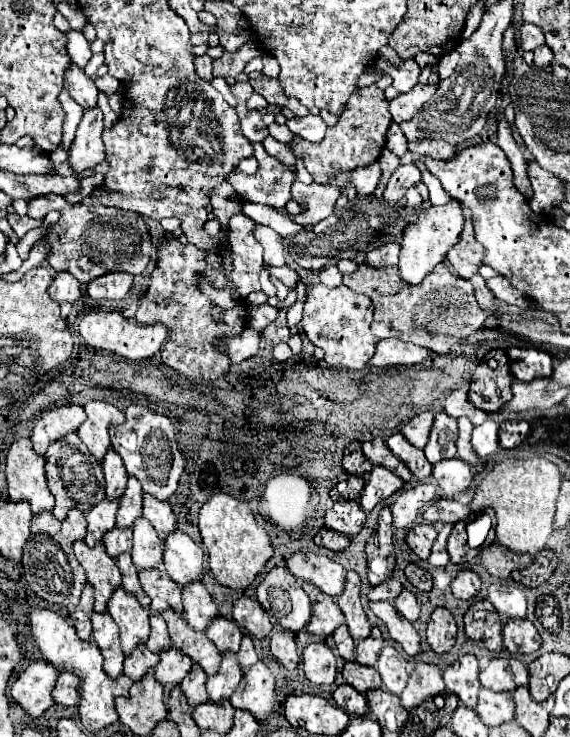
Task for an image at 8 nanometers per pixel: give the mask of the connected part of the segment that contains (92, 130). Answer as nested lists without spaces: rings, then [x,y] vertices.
[[[89,108],[77,128],[73,146],[69,148],[69,164],[75,174],[87,168],[95,168],[105,160],[105,146],[101,140],[103,132],[103,112],[99,108]]]

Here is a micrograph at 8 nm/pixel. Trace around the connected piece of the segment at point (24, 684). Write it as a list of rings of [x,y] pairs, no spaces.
[[[31,662],[13,682],[11,696],[31,718],[39,718],[55,704],[51,692],[57,678],[57,670],[51,664]]]

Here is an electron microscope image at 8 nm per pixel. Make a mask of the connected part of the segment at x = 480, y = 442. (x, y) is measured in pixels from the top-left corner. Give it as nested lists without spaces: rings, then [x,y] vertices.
[[[493,420],[483,422],[481,426],[473,428],[473,436],[471,436],[471,446],[475,450],[475,454],[483,460],[487,456],[491,456],[495,450],[499,450],[499,440],[497,440],[497,430],[499,424]]]

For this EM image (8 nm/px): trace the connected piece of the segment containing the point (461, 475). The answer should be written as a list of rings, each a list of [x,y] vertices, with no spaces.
[[[453,458],[453,460],[445,460],[445,462],[437,462],[433,466],[433,478],[437,480],[439,488],[449,498],[453,498],[455,494],[461,494],[469,488],[473,474],[471,474],[467,462]]]

